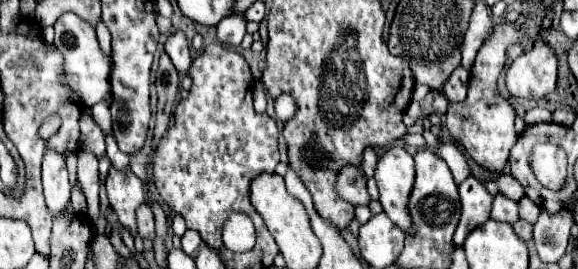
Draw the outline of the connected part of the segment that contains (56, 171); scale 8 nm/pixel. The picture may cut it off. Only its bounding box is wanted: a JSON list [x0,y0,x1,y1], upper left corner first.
[42,151,70,215]

